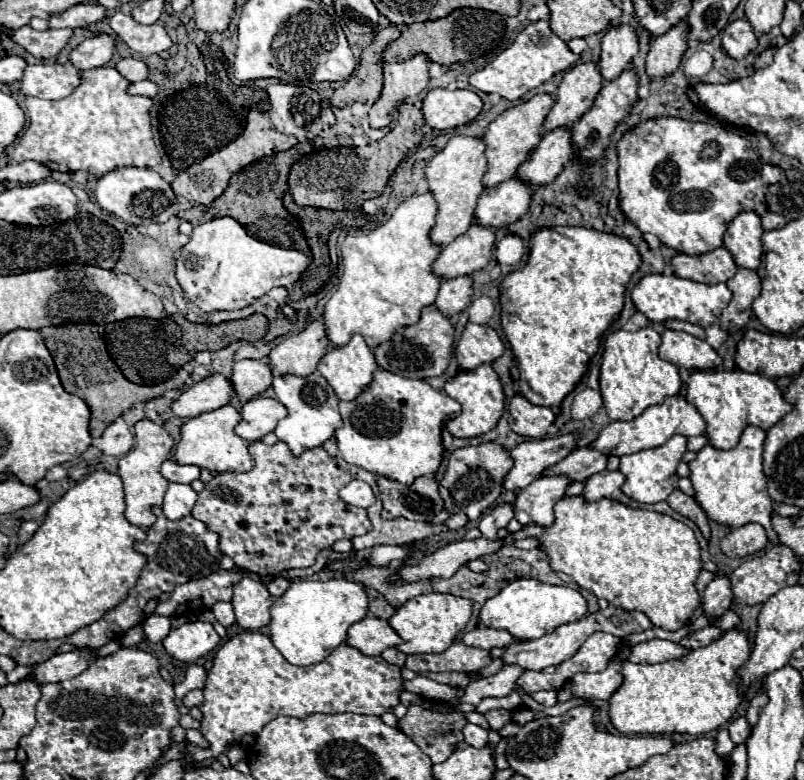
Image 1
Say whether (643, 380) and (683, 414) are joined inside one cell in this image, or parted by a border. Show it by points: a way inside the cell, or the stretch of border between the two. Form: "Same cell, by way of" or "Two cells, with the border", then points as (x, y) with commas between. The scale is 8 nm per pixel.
Two cells, with the border (612, 421), (632, 421), (635, 417), (641, 415), (647, 407), (660, 405), (667, 397), (677, 396)

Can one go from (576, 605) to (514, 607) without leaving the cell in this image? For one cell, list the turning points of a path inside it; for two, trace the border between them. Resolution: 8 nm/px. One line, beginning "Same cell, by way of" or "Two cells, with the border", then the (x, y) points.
Same cell, by way of (549, 591), (516, 608)

